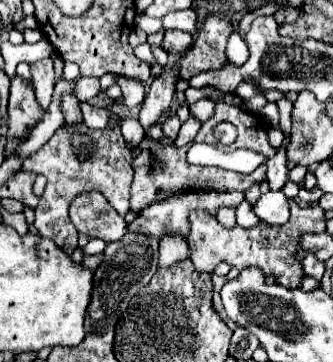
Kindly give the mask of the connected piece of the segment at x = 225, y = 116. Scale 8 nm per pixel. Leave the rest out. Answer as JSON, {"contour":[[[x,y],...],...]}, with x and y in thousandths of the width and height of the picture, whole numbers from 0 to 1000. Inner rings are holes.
{"contour":[[[655,285],[649,290],[649,312],[631,334],[607,340],[589,384],[577,395],[595,395],[595,390],[613,390],[625,401],[643,401],[655,406],[661,417],[703,417],[703,412],[751,412],[751,417],[769,417],[769,423],[787,423],[799,439],[823,434],[829,417],[811,406],[805,395],[805,340],[763,318],[763,312],[739,312],[727,307],[721,296],[703,296],[703,290],[679,290],[679,285]],[[655,340],[697,340],[715,362],[715,378],[703,395],[691,401],[667,401],[649,378],[643,378],[643,351]]]}

